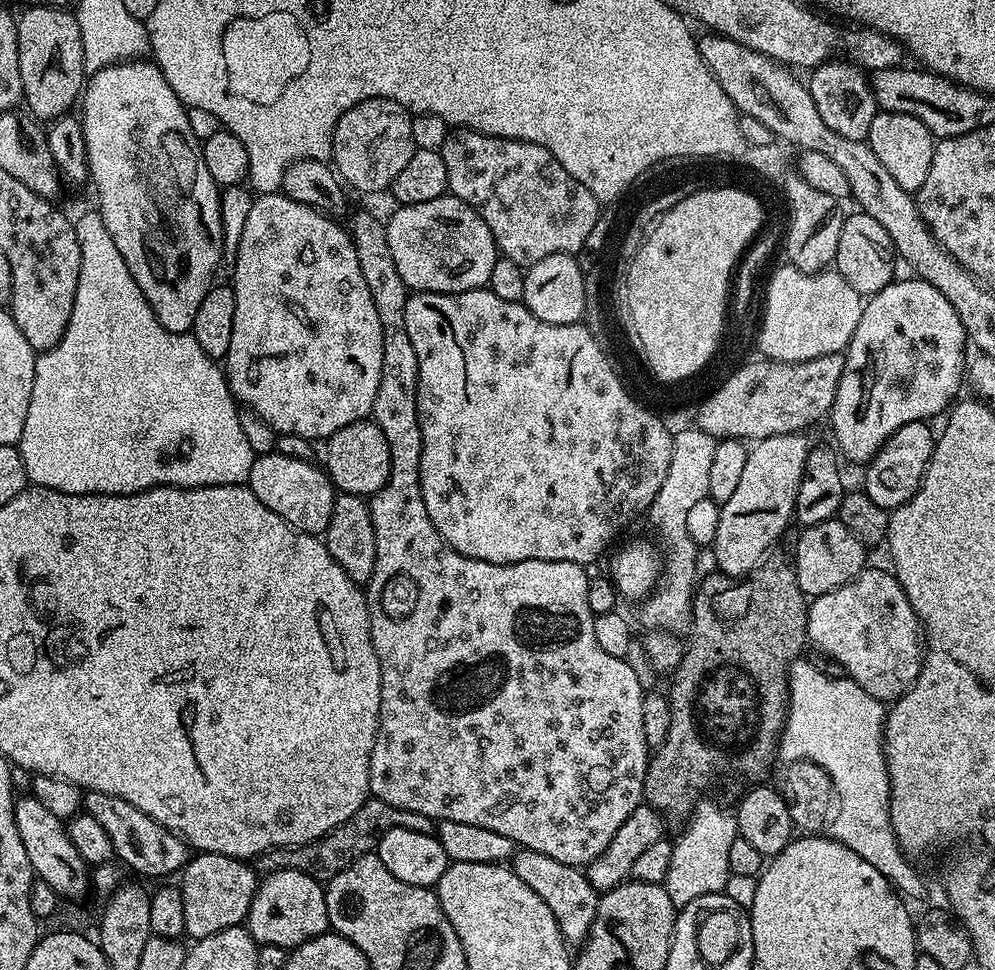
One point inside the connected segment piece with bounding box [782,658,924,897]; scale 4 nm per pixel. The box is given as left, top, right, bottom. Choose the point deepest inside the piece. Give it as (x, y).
(834, 721)

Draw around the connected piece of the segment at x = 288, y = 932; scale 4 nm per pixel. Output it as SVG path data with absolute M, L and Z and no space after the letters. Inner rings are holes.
M278 870L267 873L257 883L256 893L250 902L246 927L257 945L273 944L285 950L297 948L315 936L329 931L326 914L325 885L310 878L308 872L298 870Z

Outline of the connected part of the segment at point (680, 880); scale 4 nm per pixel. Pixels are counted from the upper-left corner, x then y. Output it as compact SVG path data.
M710 806L701 809L696 824L688 832L675 837L670 854L669 869L663 881L666 894L670 894L670 902L678 910L684 908L694 898L702 898L706 894L723 892L729 878L728 855L730 842L738 835L736 821L726 820L719 813L712 812Z

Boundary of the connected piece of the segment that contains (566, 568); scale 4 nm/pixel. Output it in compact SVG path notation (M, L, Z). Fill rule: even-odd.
M360 212L350 223L352 241L358 254L358 266L362 270L362 278L366 278L366 286L370 286L370 298L374 298L374 310L378 310L378 319L382 321L382 378L378 382L380 400L374 398L371 419L386 434L386 442L390 442L390 478L382 490L378 490L368 500L368 513L374 526L374 546L376 561L374 574L366 585L368 598L368 613L370 614L370 638L374 642L374 654L378 654L380 667L380 729L376 731L374 750L370 754L369 793L375 799L386 802L398 810L414 810L414 814L426 814L434 822L449 820L450 822L467 822L469 826L486 826L486 830L494 830L494 834L502 834L512 840L513 845L520 848L538 850L538 854L546 854L546 858L554 858L554 862L586 866L610 844L610 838L618 834L618 826L634 814L636 807L644 800L644 779L650 759L650 749L646 742L646 734L642 730L642 702L644 701L645 685L640 685L640 676L631 668L631 663L622 658L613 658L606 654L594 635L594 616L590 610L590 602L586 602L586 590L590 579L589 573L581 565L561 560L523 560L517 564L491 564L485 560L475 560L464 556L458 550L450 547L438 534L434 522L430 522L430 514L426 514L426 502L422 502L422 486L420 485L420 455L422 454L422 430L418 426L416 413L416 393L412 390L412 368L408 368L408 376L400 372L392 372L392 380L388 380L388 356L392 352L408 352L410 334L406 334L406 302L410 289L402 282L402 274L398 274L398 266L394 266L394 258L390 255L390 242L386 238L386 227L380 224L368 212ZM456 758L456 770L450 768L450 760ZM426 760L430 760L430 770L426 772ZM432 762L436 762L436 770L432 772Z

